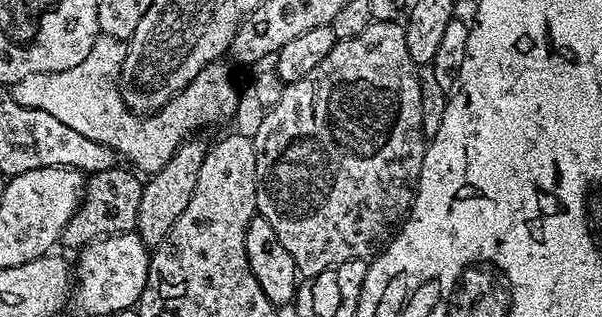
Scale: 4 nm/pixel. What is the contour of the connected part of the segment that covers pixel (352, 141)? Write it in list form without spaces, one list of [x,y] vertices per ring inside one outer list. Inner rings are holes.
[[[374,20],[359,35],[346,41],[338,41],[331,47],[327,59],[313,68],[303,79],[290,81],[285,86],[283,95],[275,107],[264,114],[265,118],[257,125],[257,133],[252,134],[255,147],[255,175],[257,176],[257,213],[271,223],[279,243],[287,247],[287,255],[295,259],[295,267],[302,278],[308,279],[327,271],[339,263],[369,259],[385,248],[393,239],[395,230],[405,220],[409,206],[413,204],[413,194],[417,191],[417,180],[423,167],[427,129],[421,126],[421,81],[417,78],[419,67],[407,52],[407,35],[404,24],[393,21]]]

